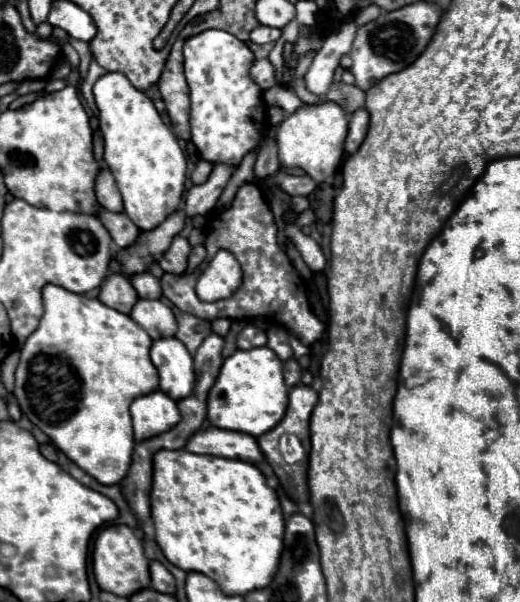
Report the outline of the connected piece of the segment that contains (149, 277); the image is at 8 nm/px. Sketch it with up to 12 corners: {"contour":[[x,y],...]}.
{"contour":[[152,273],[134,275],[130,283],[142,299],[160,299],[160,281]]}

